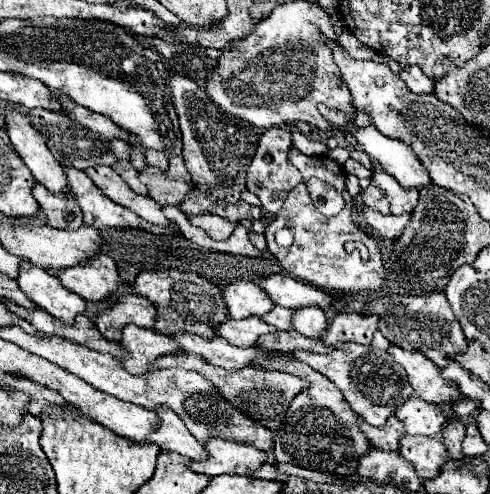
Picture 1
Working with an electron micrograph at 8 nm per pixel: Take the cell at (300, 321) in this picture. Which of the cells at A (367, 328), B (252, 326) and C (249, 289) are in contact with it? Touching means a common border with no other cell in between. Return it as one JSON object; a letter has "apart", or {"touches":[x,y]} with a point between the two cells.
{"A":{"touches":[325,330]},"B":"apart","C":"apart"}

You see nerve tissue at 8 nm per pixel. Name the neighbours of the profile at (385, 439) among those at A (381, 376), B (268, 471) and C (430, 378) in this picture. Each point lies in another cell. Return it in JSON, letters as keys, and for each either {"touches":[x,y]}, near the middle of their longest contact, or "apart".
{"A":{"touches":[374,425]},"B":"apart","C":"apart"}

